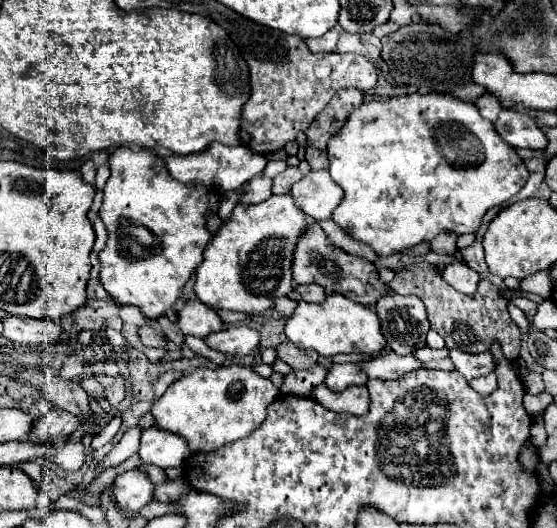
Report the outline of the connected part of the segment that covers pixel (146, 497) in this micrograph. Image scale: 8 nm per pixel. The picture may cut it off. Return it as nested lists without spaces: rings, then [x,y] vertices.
[[[140,469],[126,471],[114,479],[114,497],[122,509],[138,511],[148,501],[152,501],[154,483]]]

